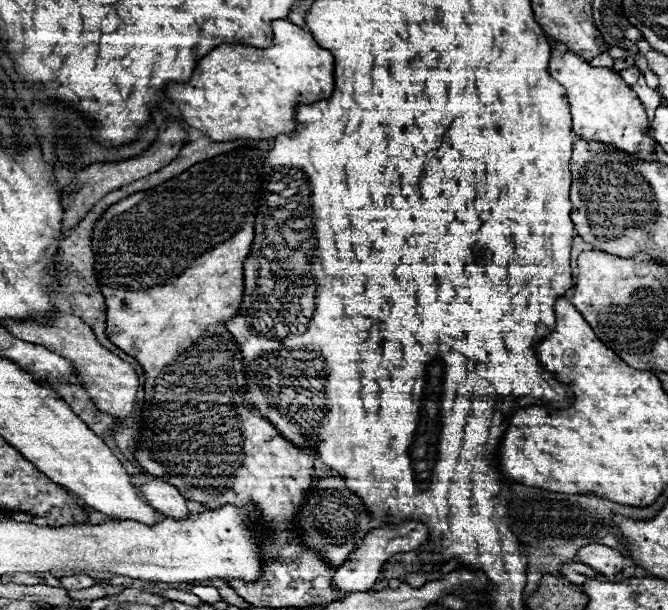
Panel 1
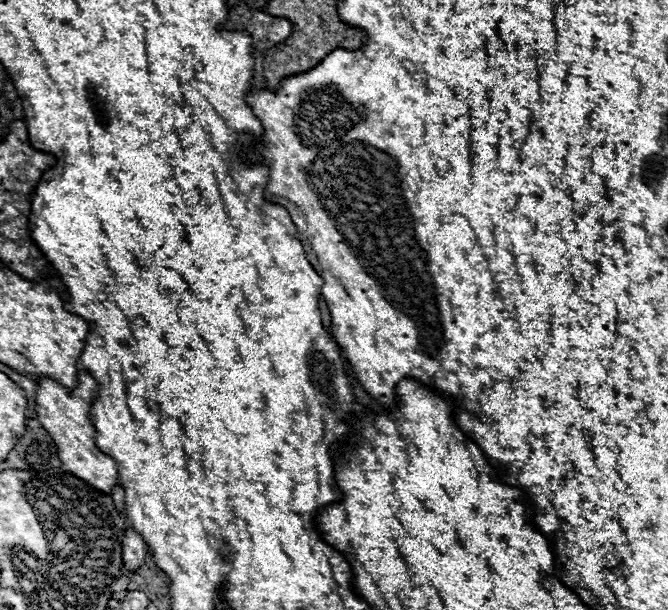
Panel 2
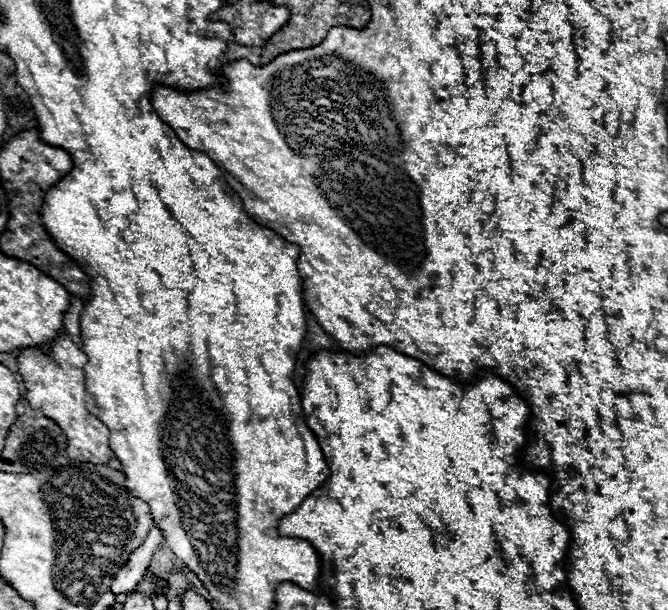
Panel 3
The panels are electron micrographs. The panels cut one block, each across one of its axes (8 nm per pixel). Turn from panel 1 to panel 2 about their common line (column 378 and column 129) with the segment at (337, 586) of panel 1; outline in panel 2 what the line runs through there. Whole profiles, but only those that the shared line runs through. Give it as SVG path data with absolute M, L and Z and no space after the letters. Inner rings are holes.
M128 528L122 536L122 552L124 552L124 572L132 574L144 560L148 554L148 546L144 544L142 536Z

